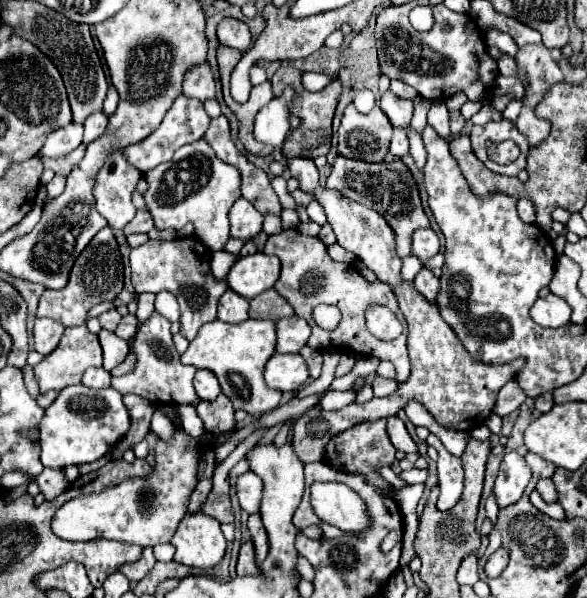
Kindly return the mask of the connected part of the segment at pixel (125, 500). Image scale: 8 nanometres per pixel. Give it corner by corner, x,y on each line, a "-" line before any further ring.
218,395
214,401
200,401
196,405
198,417
204,423
202,439
186,435
184,429
174,429
174,435
164,441
158,439
154,447
156,465
146,477
124,479
116,487
108,487
100,493
86,493
64,503
54,519
52,531
66,541
90,541
90,539
116,539
136,543
140,547
154,547
170,541
180,519
188,511
190,495
198,483
198,465
202,449
214,447
216,439
236,429
234,405
226,395

